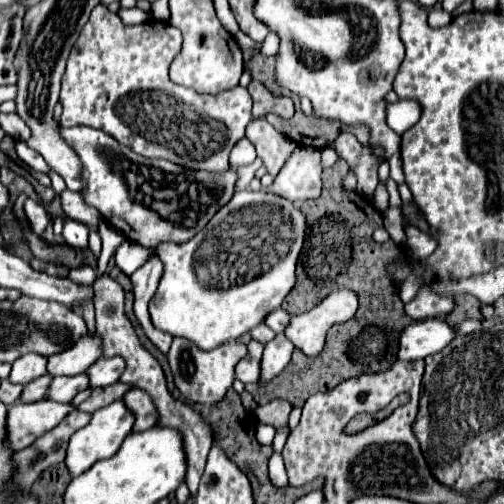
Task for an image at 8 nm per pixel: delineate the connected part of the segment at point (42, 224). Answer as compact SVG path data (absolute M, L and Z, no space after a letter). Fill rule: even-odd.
M27 200L25 202L25 216L27 216L27 220L29 220L29 226L31 226L31 232L33 234L41 234L45 228L47 228L47 218L49 218L49 214L47 214L47 210L45 210L45 206L43 204L39 204L39 202L35 202L35 200Z

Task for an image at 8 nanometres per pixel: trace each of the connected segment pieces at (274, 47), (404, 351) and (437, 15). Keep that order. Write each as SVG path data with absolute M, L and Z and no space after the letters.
M269 32L267 38L265 38L265 42L261 44L261 54L263 56L275 56L277 50L279 50L279 38L277 38L277 34Z
M439 318L419 320L401 334L399 360L419 360L443 350L457 336L457 328Z
M433 8L431 12L429 12L429 24L431 26L435 26L435 28L439 28L439 26L447 26L447 22L451 22L451 16L443 10L443 8Z

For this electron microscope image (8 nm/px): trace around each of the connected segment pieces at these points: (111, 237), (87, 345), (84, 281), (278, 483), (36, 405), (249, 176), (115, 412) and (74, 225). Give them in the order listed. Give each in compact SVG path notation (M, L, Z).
M101 222L101 224L99 224L99 234L101 234L101 238L103 238L103 252L101 252L99 262L97 262L97 272L101 272L101 276L103 276L111 254L113 254L115 248L121 244L121 234L119 234L119 230L115 230L113 226L107 226L107 222Z
M85 332L75 346L71 346L71 350L63 350L59 354L49 356L49 374L59 376L59 374L81 374L83 370L87 370L93 362L97 362L99 358L103 358L103 350L101 350L101 338L99 334L91 334Z
M81 266L81 268L71 268L69 278L79 284L79 286L93 286L95 282L95 270L89 266Z
M273 452L268 462L268 472L271 482L277 488L283 488L289 485L281 453Z
M17 402L9 408L7 418L7 442L13 450L23 450L31 446L39 436L53 430L69 412L73 410L71 402Z
M257 158L253 164L249 164L249 166L245 166L245 168L239 168L239 188L241 188L241 190L249 186L249 182L255 178L255 172L257 172L261 166L263 166L263 162L259 162L259 158Z
M117 400L111 406L97 410L93 414L91 422L71 436L71 442L69 442L69 448L67 448L67 458L65 458L65 464L71 472L71 476L79 476L85 470L89 470L95 462L103 460L103 458L111 458L113 454L117 454L123 440L131 434L133 424L135 424L135 414L125 406L123 400Z
M67 218L63 222L63 238L67 240L67 244L75 250L87 250L89 248L89 230L85 224Z

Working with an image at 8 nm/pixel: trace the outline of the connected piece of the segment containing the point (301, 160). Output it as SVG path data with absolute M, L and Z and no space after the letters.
M295 148L295 154L291 154L287 166L283 166L273 186L267 190L291 202L299 198L315 200L323 190L321 172L321 152L317 148Z

